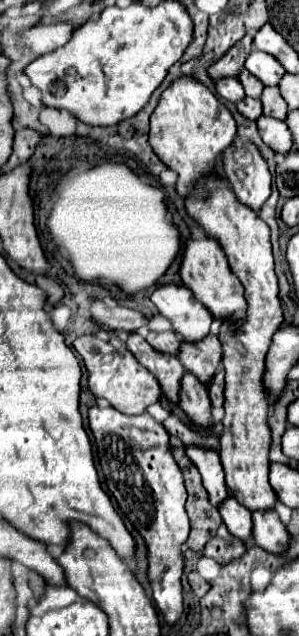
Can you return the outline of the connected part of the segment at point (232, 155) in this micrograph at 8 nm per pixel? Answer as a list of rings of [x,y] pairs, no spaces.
[[[235,140],[223,152],[223,174],[231,182],[235,198],[259,212],[271,196],[271,172],[267,162],[251,142]]]

